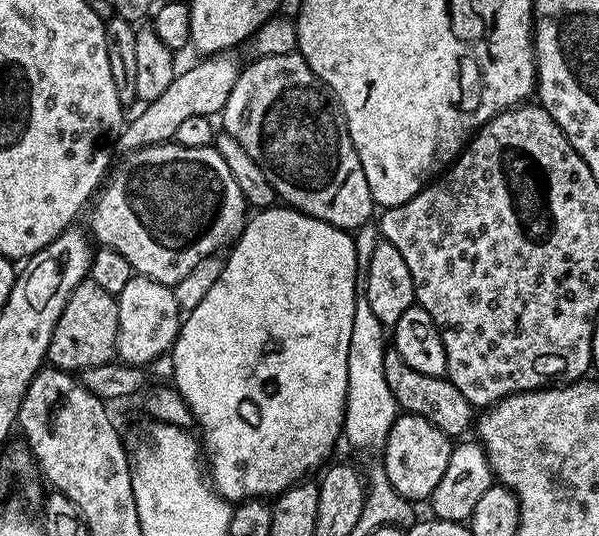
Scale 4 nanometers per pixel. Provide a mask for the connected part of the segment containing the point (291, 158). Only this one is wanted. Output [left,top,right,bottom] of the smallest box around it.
[219,53,375,232]

